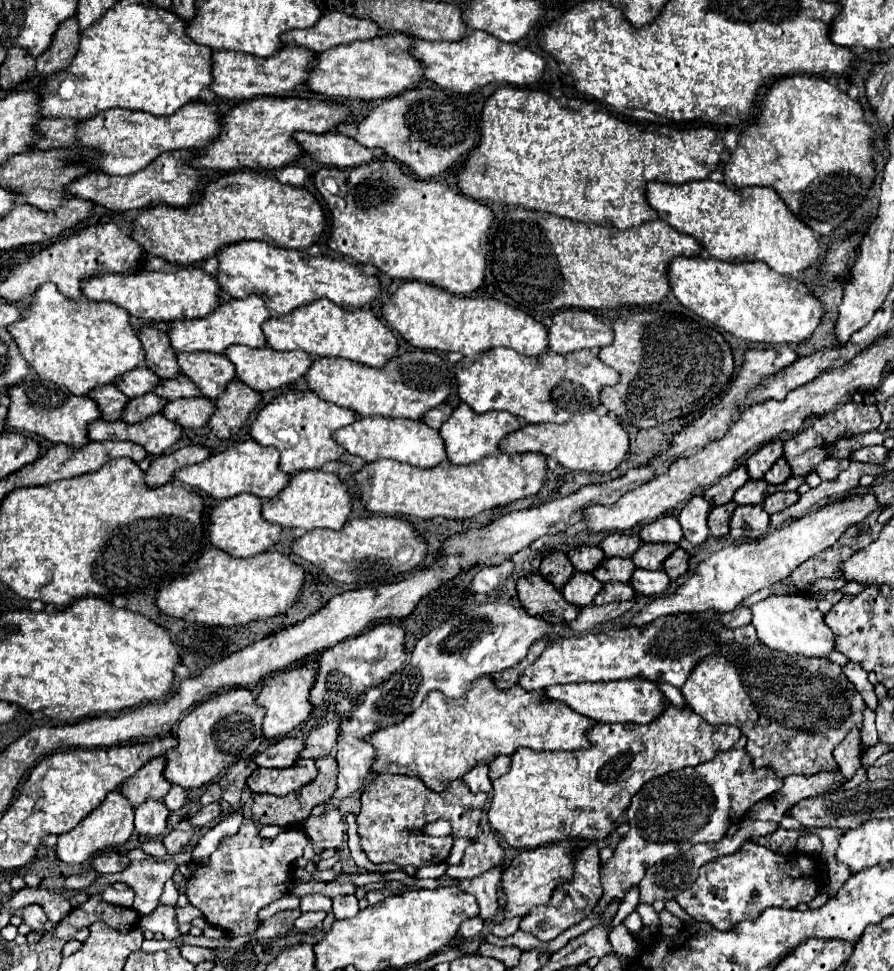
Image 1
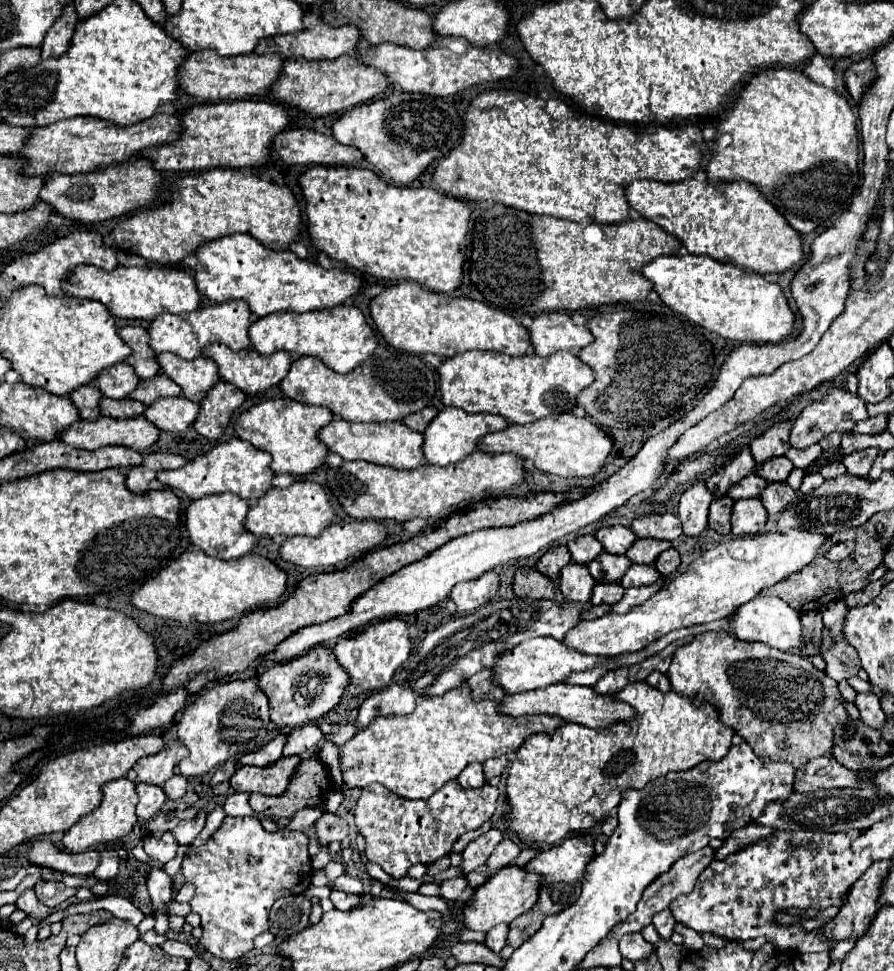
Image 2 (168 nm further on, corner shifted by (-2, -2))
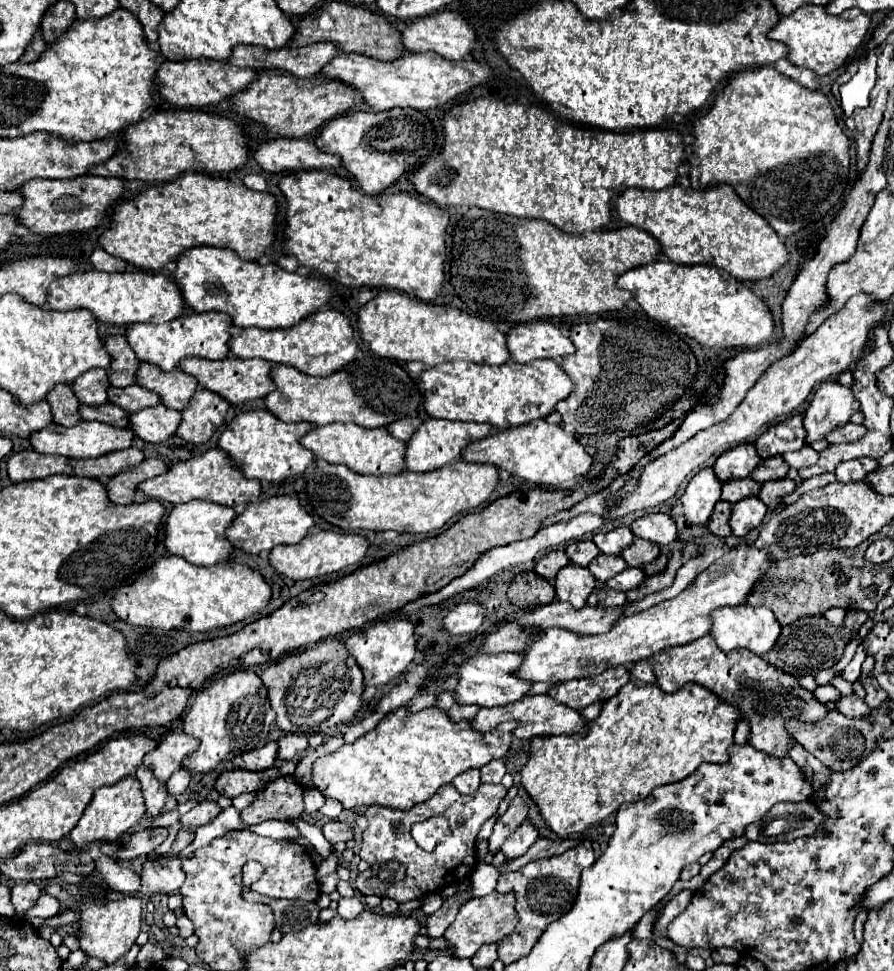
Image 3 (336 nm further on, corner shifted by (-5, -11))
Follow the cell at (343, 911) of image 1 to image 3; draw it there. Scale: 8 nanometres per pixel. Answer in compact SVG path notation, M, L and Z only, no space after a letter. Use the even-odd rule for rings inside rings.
M341 897L339 907L337 907L337 915L343 919L355 919L363 909L365 909L365 905L357 897L351 897L351 899Z

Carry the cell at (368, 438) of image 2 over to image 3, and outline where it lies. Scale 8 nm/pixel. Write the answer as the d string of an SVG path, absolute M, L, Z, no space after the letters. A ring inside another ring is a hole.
M331 423L309 431L301 439L301 445L327 463L347 465L351 471L363 475L397 475L405 469L403 453L407 445L399 443L399 439L391 439L391 435L387 435L387 429L363 429L353 423Z

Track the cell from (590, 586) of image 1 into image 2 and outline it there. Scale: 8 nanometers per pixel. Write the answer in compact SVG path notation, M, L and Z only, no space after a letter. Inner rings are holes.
M570 562L560 572L560 592L564 594L566 600L588 602L592 596L594 584L596 582L584 564Z

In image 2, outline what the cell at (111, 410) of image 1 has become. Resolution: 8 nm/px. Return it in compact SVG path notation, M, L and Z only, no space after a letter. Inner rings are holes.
M88 382L76 390L72 390L68 394L68 398L72 400L72 404L78 410L78 416L82 420L96 420L100 418L100 410L98 410L98 402L102 400L100 390L96 390L96 384Z

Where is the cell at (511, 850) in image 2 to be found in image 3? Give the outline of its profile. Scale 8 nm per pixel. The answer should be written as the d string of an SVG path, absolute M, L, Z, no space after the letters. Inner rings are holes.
M523 821L523 823L517 827L517 831L511 833L511 835L507 837L507 841L503 843L503 847L501 847L505 859L511 861L511 859L517 859L517 857L525 855L527 849L537 841L537 837L539 837L539 833L537 833L537 829L533 827L533 823L531 823L531 821Z

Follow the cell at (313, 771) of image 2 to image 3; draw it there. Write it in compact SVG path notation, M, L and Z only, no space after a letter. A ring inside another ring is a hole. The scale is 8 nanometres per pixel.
M293 775L279 777L271 781L251 803L241 811L241 821L245 825L263 823L269 819L291 821L303 813L303 787L295 781Z

